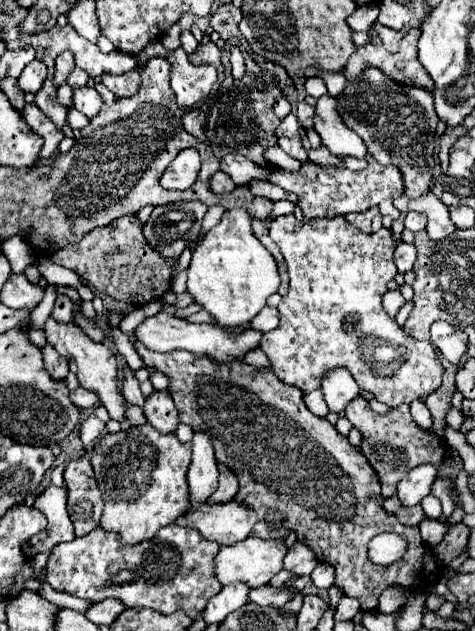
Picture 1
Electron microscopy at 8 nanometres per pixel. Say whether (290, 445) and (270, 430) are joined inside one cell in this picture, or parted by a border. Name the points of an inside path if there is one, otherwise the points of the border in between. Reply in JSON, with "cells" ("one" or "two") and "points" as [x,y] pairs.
{"cells":"one","points":[[287,438]]}

